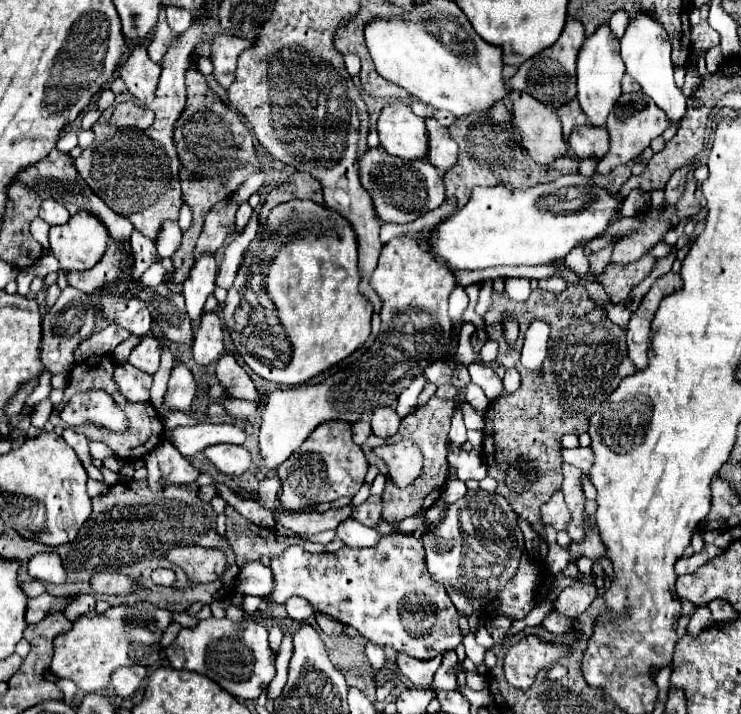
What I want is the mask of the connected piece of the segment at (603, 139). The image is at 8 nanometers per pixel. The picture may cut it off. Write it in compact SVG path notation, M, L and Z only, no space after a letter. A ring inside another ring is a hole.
M587 124L573 130L569 146L577 158L601 160L609 150L609 136L605 128L595 128Z

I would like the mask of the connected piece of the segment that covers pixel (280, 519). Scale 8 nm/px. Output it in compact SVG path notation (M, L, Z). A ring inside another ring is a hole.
M259 494L259 498L255 502L259 502L265 510L271 512L277 526L283 526L287 530L293 530L297 534L307 534L307 536L325 532L325 530L335 530L337 524L341 520L347 520L355 510L353 506L343 506L337 510L327 510L323 514L319 514L319 512L285 514L285 510L281 510L281 506L277 506L277 496L273 498L271 494Z

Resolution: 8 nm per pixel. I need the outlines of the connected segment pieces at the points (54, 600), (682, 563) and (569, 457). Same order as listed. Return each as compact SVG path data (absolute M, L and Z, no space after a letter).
M41 594L37 598L29 598L27 612L25 612L25 622L27 624L37 624L43 618L47 618L49 614L63 612L71 604L71 600L73 598L57 598L57 596L51 596L51 594Z
M691 554L691 556L683 556L677 560L675 564L675 570L677 574L687 574L687 572L695 572L701 564L707 562L707 554Z
M581 446L579 448L573 448L573 450L563 448L561 450L561 456L563 456L563 462L581 468L585 474L589 472L589 468L593 464L593 452L589 448L581 448Z

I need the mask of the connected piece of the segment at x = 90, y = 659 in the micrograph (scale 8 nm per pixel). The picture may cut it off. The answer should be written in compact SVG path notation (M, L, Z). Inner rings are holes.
M137 602L133 606L121 604L109 608L105 614L89 612L73 620L71 630L53 640L53 660L49 672L57 678L67 678L77 684L81 692L95 692L109 684L109 676L119 666L141 664L155 668L163 662L159 638L171 622L171 612L153 606L151 602Z

